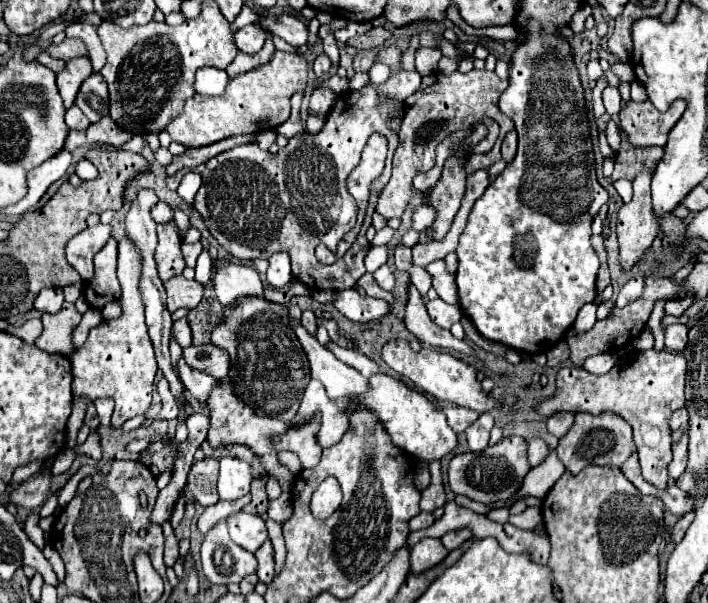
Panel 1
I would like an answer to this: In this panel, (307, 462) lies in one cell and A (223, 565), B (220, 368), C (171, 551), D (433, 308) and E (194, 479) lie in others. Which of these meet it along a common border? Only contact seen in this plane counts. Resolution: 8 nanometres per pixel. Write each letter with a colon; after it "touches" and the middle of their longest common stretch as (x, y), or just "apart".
A: apart
B: apart
C: apart
D: apart
E: apart

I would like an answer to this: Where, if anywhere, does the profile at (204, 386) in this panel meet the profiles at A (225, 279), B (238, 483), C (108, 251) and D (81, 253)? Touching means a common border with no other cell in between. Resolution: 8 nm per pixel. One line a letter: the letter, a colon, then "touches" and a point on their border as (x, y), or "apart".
A: apart
B: apart
C: apart
D: apart

